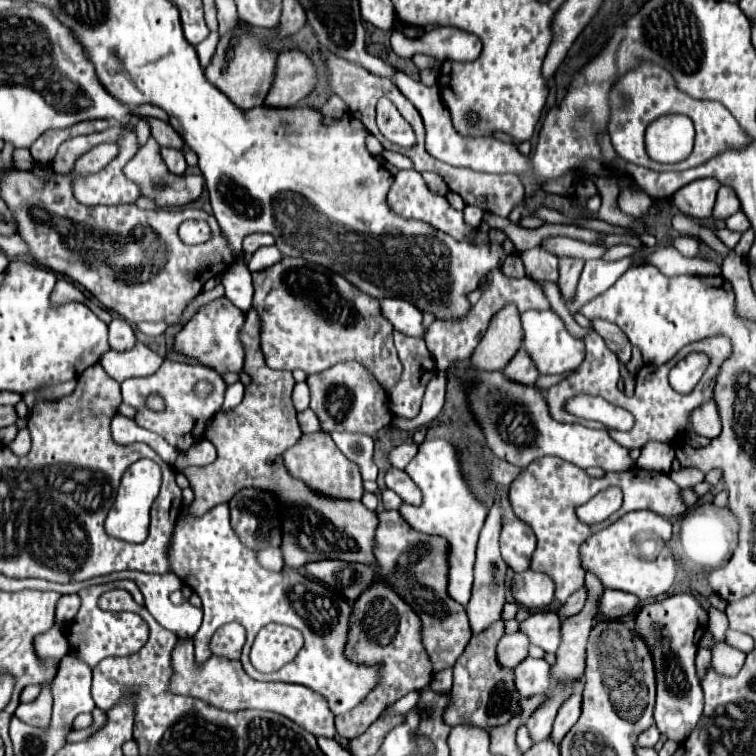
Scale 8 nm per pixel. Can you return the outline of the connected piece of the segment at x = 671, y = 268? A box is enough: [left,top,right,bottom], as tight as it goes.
[640,247,722,275]

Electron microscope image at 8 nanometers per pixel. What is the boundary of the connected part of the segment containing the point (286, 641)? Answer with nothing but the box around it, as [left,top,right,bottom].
[250,623,302,673]

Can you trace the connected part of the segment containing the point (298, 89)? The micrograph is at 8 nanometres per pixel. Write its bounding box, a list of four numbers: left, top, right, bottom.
[264,51,316,107]

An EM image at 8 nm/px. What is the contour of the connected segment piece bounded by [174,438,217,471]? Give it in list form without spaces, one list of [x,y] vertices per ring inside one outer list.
[[[203,438],[190,447],[187,451],[180,452],[175,462],[177,471],[182,471],[189,466],[204,466],[210,464],[211,459],[217,456],[216,449],[208,439]]]

